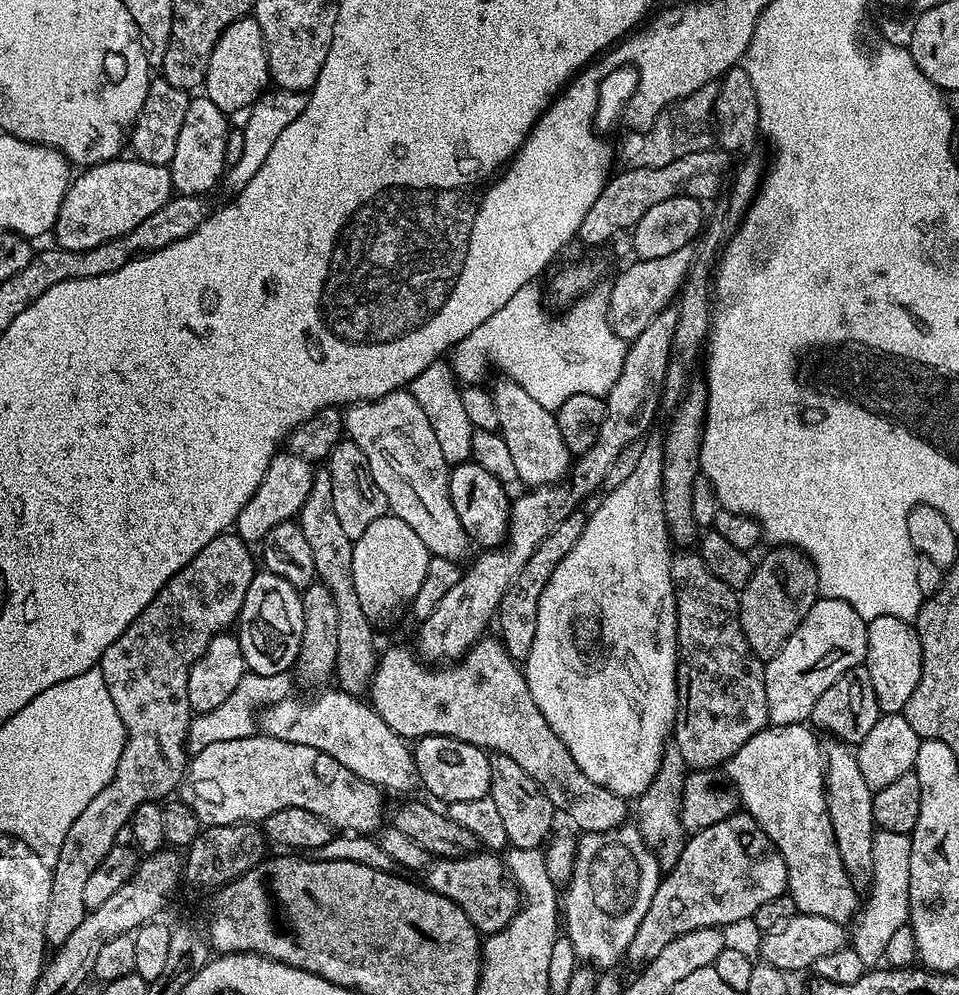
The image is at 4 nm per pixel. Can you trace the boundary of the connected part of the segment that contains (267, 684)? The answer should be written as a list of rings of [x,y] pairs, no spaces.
[[[247,671],[238,682],[237,689],[222,702],[222,706],[214,706],[214,710],[193,715],[188,727],[189,753],[195,754],[206,750],[206,746],[213,742],[234,741],[236,738],[255,735],[259,710],[289,699],[293,693],[292,684],[294,685],[294,678],[289,671],[272,675],[258,675],[256,672]]]

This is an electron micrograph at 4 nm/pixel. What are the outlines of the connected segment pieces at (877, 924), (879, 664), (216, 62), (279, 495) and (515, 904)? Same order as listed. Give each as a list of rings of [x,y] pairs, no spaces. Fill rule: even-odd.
[[[882,830],[873,833],[871,848],[873,890],[865,908],[863,905],[860,914],[862,924],[857,928],[856,936],[854,932],[852,942],[866,968],[877,967],[883,961],[888,939],[899,926],[908,923],[911,845],[912,839],[906,835]]]
[[[883,616],[868,621],[868,641],[863,667],[870,670],[870,682],[878,697],[881,713],[903,713],[918,678],[922,678],[922,646],[915,627],[909,621],[893,616]]]
[[[251,15],[244,16],[241,20],[226,26],[216,45],[209,51],[203,95],[208,96],[210,102],[218,106],[220,112],[233,114],[232,112],[242,111],[243,113],[251,109],[252,105],[264,95],[269,84],[268,59],[262,30],[255,18]]]
[[[287,450],[277,452],[258,490],[254,490],[254,494],[238,514],[234,525],[236,535],[249,542],[263,542],[266,534],[274,530],[274,526],[287,520],[295,521],[302,510],[306,494],[310,494],[313,471],[313,465],[309,461],[298,458]]]
[[[469,854],[453,860],[433,859],[427,865],[426,884],[431,891],[450,898],[464,911],[466,918],[475,926],[481,934],[491,934],[502,930],[512,921],[514,913],[520,909],[522,897],[520,889],[516,887],[503,859],[499,855]]]

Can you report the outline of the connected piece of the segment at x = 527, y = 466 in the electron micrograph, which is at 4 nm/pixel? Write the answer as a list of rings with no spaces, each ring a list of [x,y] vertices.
[[[500,378],[496,385],[491,385],[490,391],[500,423],[498,434],[510,450],[517,481],[528,488],[561,483],[569,475],[574,456],[566,442],[562,442],[555,411],[542,402],[534,402],[522,386],[507,378]]]

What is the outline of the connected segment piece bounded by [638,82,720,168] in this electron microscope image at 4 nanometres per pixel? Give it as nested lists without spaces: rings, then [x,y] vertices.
[[[719,83],[707,84],[694,90],[694,94],[683,96],[662,109],[651,130],[643,133],[643,149],[638,159],[639,163],[645,168],[667,166],[669,162],[674,162],[686,154],[713,147],[714,113],[719,89]]]

